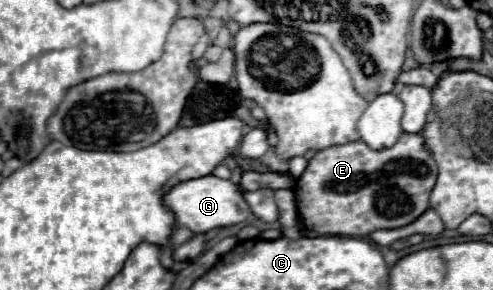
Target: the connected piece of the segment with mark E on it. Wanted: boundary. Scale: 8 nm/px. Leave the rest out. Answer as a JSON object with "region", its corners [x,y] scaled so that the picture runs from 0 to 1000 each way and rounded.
{"region":[[[817,459],[797,507],[773,521],[748,514],[736,486],[643,521],[598,638],[598,693],[615,769],[631,803],[748,817],[757,797],[801,790],[842,762],[870,714],[870,666],[882,617],[886,569],[874,521],[858,493],[858,472],[850,459]]]}

